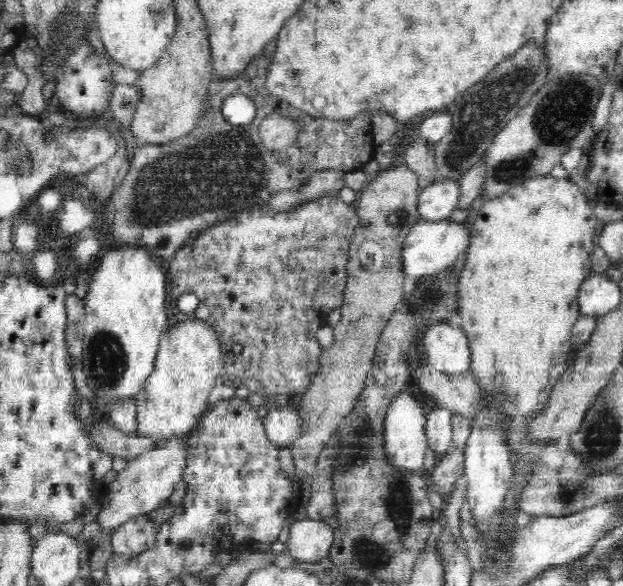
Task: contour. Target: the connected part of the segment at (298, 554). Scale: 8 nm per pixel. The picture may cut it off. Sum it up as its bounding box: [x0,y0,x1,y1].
[286,519,334,563]

